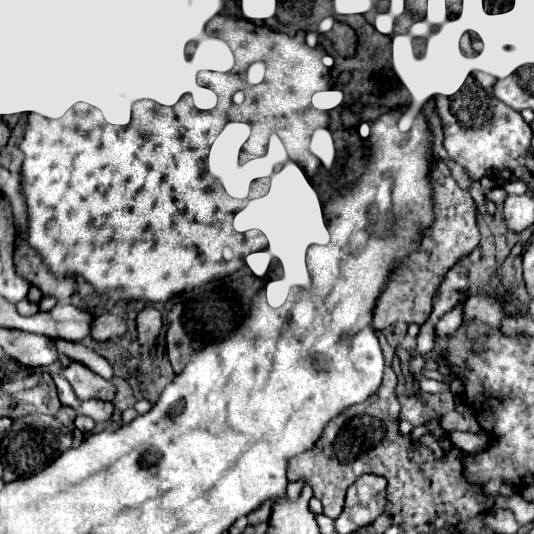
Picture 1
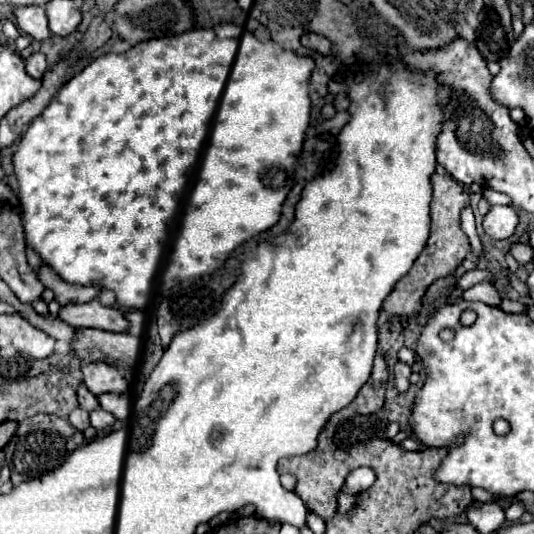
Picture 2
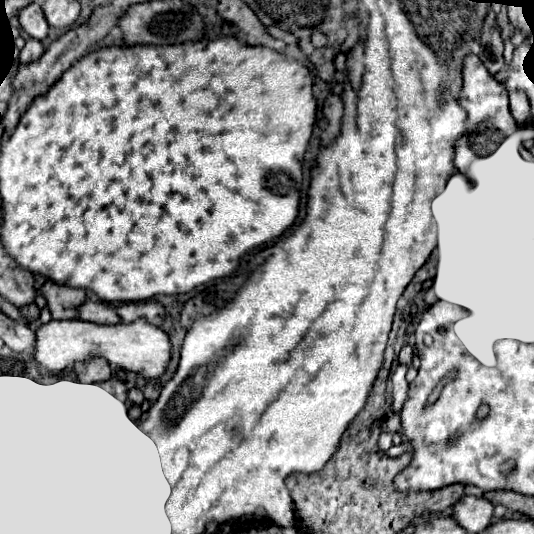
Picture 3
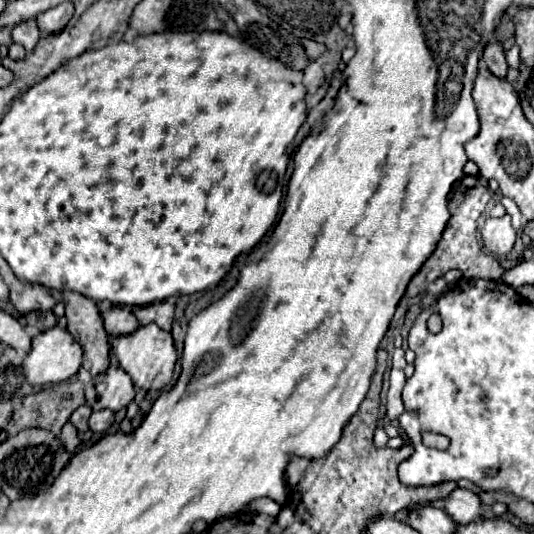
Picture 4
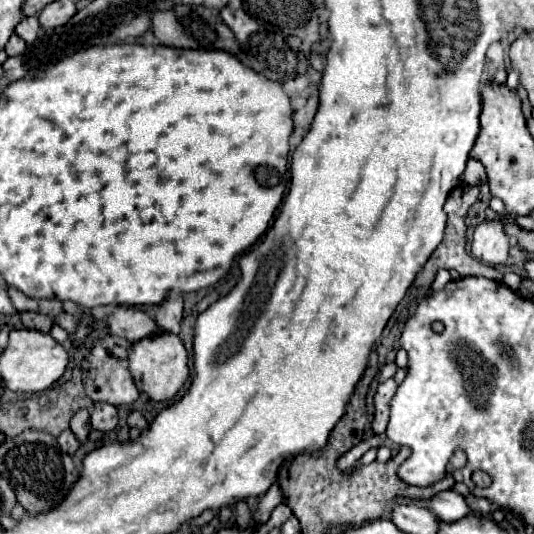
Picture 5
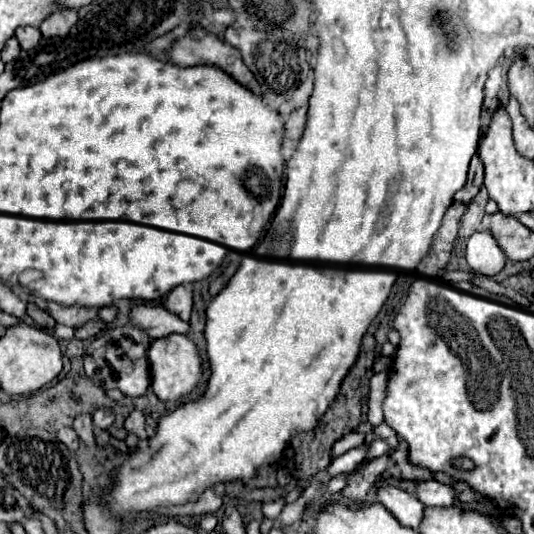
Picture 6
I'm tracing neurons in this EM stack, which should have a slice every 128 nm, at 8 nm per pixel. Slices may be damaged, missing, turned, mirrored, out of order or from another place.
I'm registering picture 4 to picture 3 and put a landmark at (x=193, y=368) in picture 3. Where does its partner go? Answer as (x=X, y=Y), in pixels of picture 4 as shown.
(x=187, y=372)

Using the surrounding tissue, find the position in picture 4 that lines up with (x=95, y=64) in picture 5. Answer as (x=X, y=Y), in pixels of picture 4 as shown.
(x=92, y=65)

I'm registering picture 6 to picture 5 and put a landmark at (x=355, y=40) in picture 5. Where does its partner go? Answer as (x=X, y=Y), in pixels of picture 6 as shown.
(x=354, y=45)

